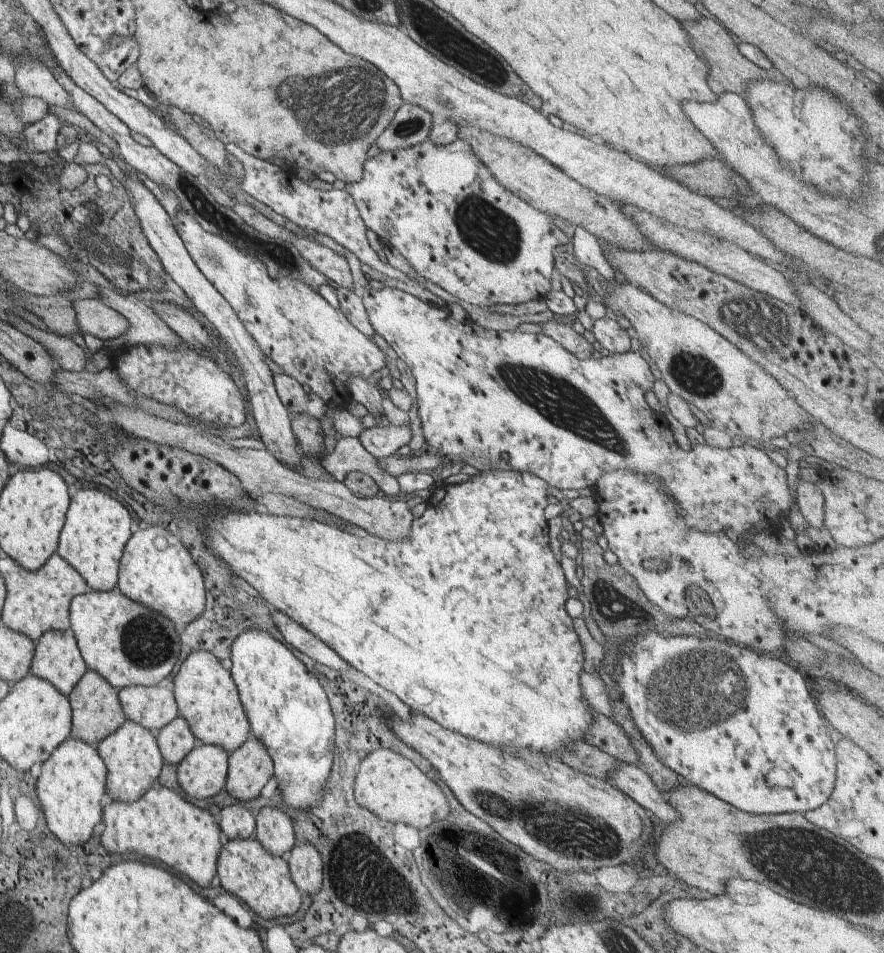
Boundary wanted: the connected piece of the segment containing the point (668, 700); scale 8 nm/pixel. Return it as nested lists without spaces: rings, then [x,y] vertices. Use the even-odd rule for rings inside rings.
[[[648,632],[648,638],[646,634],[639,634],[634,642],[626,641],[623,644],[623,653],[614,658],[618,667],[617,678],[610,680],[610,684],[620,692],[621,701],[629,708],[629,715],[633,718],[640,734],[643,734],[644,740],[652,746],[654,754],[661,762],[677,772],[682,780],[707,790],[744,812],[755,815],[805,813],[822,806],[830,798],[835,787],[837,777],[835,744],[826,735],[829,724],[816,709],[817,704],[814,704],[812,700],[810,690],[800,675],[800,669],[790,667],[780,661],[778,656],[736,644],[726,638],[721,639],[716,635],[710,634],[710,636],[712,640],[708,640],[708,637],[697,638],[693,635],[664,638],[658,632]]]

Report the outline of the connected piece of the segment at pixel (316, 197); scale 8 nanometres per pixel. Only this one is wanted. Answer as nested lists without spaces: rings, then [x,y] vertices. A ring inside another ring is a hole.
[[[225,145],[227,152],[235,156],[238,162],[244,166],[244,176],[238,179],[238,183],[244,191],[266,206],[270,206],[274,212],[281,214],[284,218],[291,220],[294,224],[308,230],[309,232],[332,237],[336,242],[345,246],[346,250],[354,252],[359,260],[368,264],[372,269],[384,273],[386,276],[405,282],[411,281],[405,273],[394,268],[388,262],[383,263],[378,253],[373,251],[366,237],[367,226],[362,220],[360,211],[354,202],[353,196],[346,189],[320,190],[301,183],[288,171],[282,170],[277,165],[256,158],[244,152],[238,145]]]

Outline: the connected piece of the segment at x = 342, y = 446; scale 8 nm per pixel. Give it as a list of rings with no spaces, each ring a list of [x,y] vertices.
[[[339,437],[334,453],[326,455],[320,464],[337,481],[343,482],[348,471],[360,471],[372,477],[388,497],[396,498],[399,494],[397,477],[380,466],[378,459],[362,446],[358,437]]]

